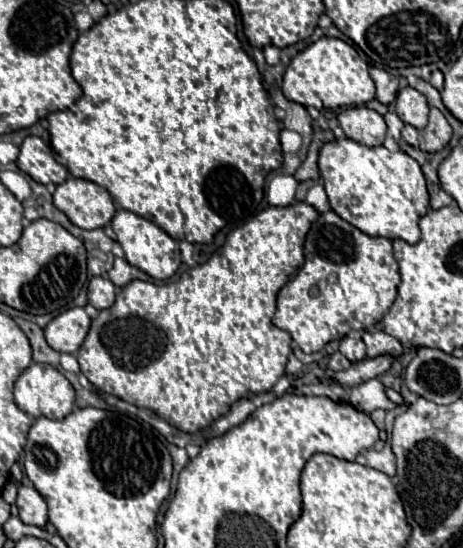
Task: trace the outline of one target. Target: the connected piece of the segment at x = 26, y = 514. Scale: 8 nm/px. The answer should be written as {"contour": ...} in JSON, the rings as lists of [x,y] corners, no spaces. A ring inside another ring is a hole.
{"contour":[[[18,485],[18,501],[16,501],[16,505],[18,505],[18,511],[20,511],[20,519],[26,525],[44,527],[48,523],[46,501],[42,499],[42,495],[34,487]]]}

